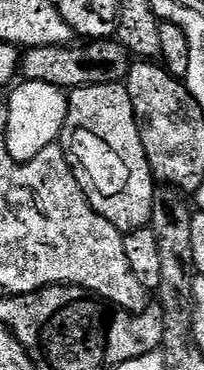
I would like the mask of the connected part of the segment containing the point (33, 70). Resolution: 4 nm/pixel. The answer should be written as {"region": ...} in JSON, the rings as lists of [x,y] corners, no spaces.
{"region":[[[116,38],[110,39],[90,39],[82,43],[82,48],[78,46],[39,46],[38,48],[27,48],[21,52],[20,75],[26,81],[50,83],[51,86],[64,90],[82,88],[92,84],[120,84],[129,75],[129,65],[131,63],[131,53]]]}

